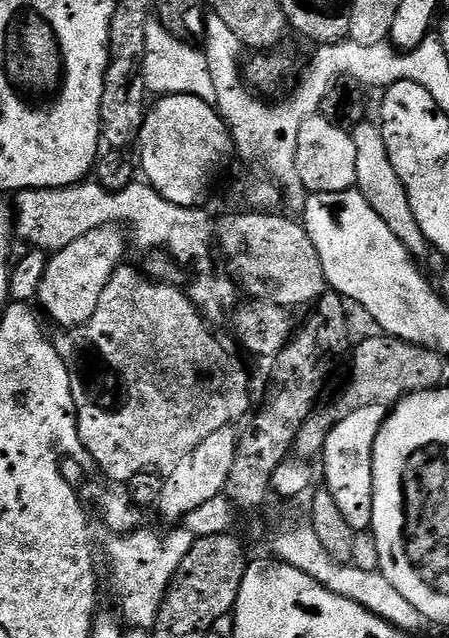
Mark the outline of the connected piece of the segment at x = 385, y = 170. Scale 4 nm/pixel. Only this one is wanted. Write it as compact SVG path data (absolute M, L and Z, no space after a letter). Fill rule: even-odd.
M364 120L350 127L349 133L357 148L357 180L354 189L369 200L369 208L385 220L385 225L393 231L393 236L405 244L411 257L420 264L426 264L433 255L433 247L428 242L425 232L421 232L421 224L417 224L417 216L413 216L413 208L409 208L409 196L405 192L405 184L397 176L393 164L389 160L389 148L385 148L383 131L374 121Z

